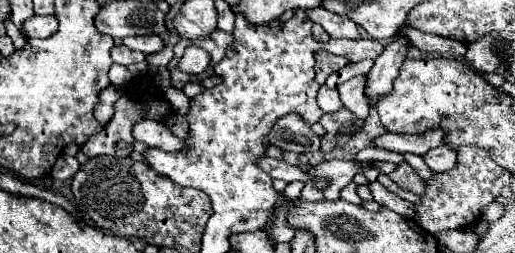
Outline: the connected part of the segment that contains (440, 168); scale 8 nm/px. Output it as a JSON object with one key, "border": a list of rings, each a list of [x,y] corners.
{"border":[[[438,146],[432,148],[428,154],[424,154],[424,162],[430,170],[434,172],[444,172],[450,170],[456,164],[456,150],[448,148],[448,146]]]}

